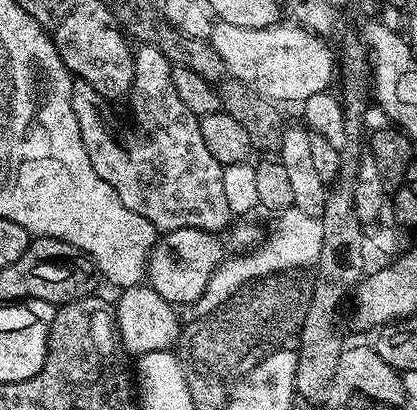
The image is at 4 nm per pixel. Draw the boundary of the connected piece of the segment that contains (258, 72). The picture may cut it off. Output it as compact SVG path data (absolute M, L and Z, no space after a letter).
M217 21L209 42L225 62L228 74L235 79L274 103L302 103L313 94L332 86L330 83L333 71L337 69L337 57L336 54L334 57L332 49L320 34L295 23L289 25L278 23L265 29L250 29Z

